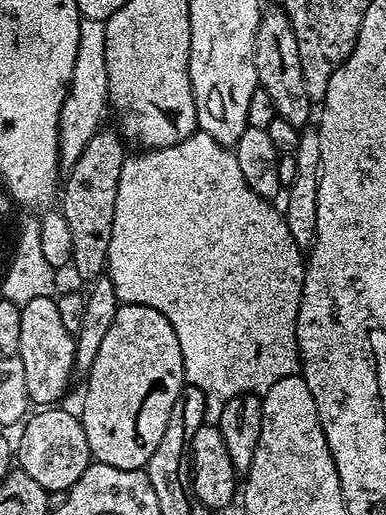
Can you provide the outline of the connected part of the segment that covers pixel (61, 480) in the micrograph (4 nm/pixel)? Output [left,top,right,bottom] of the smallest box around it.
[17,405,93,493]

